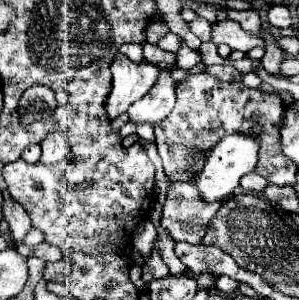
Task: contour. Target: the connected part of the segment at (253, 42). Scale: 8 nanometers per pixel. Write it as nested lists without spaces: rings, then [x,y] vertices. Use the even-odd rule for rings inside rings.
[[[217,21],[211,25],[211,43],[215,45],[229,45],[231,49],[239,49],[239,51],[251,51],[253,47],[259,47],[259,45],[265,45],[263,37],[261,35],[251,35],[251,33],[245,33],[241,29],[239,23],[235,21]]]

